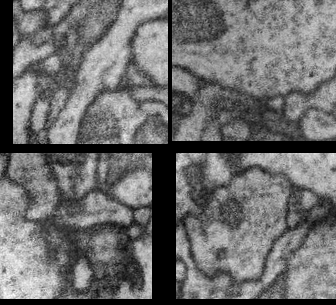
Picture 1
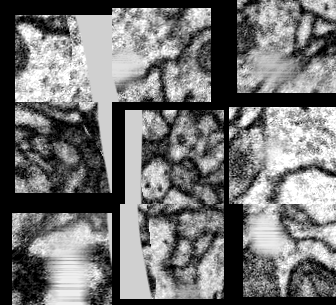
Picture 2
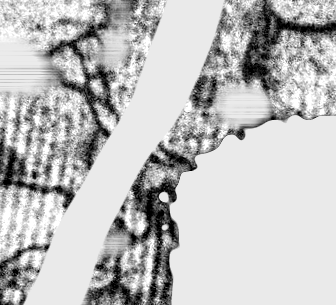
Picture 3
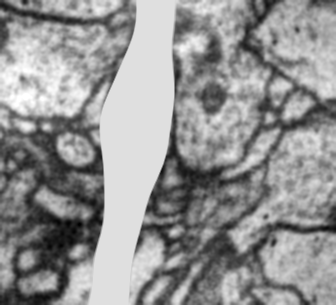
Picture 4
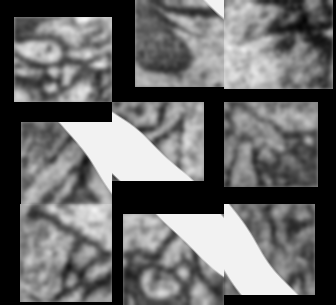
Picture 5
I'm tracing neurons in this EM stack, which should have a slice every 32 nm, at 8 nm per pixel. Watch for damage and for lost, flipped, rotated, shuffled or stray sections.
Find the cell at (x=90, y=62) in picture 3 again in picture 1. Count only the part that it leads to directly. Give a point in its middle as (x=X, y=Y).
(x=306, y=199)

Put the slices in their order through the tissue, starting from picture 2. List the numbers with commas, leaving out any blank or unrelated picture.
2, 1, 5, 4, 3

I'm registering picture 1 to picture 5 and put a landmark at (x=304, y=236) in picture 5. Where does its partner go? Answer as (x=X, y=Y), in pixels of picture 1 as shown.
(x=221, y=194)

